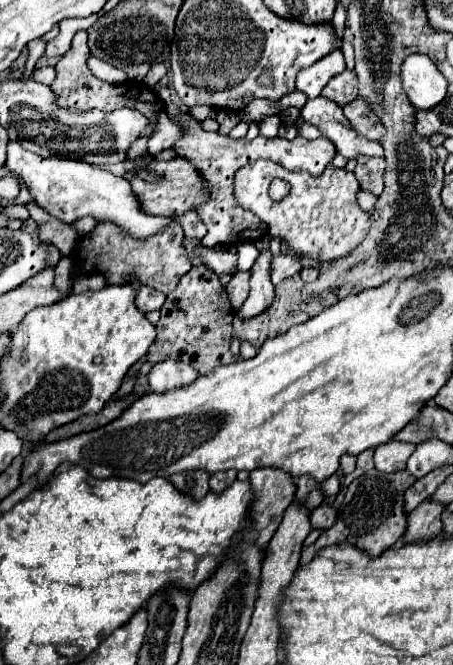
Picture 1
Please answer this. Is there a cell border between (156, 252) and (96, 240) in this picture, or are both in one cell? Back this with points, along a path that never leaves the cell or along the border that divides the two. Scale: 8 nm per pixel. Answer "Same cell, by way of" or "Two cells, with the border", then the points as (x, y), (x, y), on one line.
Same cell, by way of (135, 245), (124, 252)

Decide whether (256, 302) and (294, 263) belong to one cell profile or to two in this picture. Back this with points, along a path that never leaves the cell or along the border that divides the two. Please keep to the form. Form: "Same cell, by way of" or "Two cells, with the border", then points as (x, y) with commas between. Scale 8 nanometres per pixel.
Two cells, with the border (273, 256), (271, 263), (271, 279), (272, 284), (275, 285)

